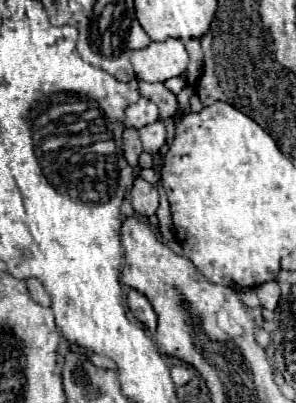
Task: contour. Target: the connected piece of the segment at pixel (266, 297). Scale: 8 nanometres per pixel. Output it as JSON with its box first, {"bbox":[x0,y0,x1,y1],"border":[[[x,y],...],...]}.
{"bbox":[257,281,279,309],"border":[[[267,281],[263,285],[257,287],[257,295],[259,295],[259,301],[261,301],[261,307],[265,309],[275,309],[277,307],[277,301],[279,301],[279,285],[277,281]]]}

